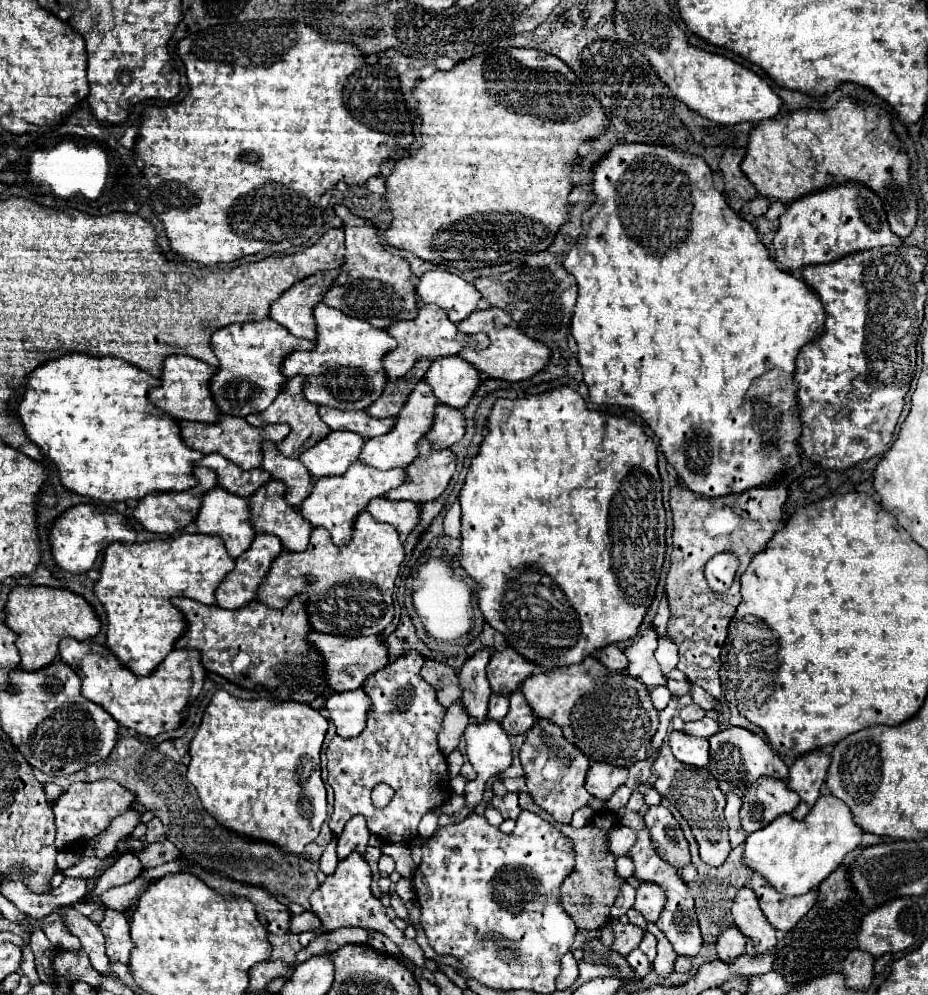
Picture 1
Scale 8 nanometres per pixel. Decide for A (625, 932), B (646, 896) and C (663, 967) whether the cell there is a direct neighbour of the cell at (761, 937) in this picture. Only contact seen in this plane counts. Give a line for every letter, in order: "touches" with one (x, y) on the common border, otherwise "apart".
A: apart
B: apart
C: apart

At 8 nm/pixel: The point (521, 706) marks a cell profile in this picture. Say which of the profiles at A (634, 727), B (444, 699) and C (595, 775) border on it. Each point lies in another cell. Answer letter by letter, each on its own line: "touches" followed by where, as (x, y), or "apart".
A: touches (527, 704)
B: apart
C: apart

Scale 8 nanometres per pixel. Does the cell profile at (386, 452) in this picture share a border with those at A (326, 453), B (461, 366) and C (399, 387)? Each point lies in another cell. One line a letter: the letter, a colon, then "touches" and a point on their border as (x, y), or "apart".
A: touches (362, 449)
B: touches (433, 391)
C: touches (408, 398)

